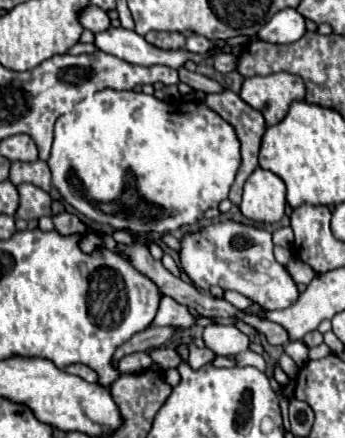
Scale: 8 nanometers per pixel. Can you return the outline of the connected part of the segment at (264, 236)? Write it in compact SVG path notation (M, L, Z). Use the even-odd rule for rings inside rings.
M227 220L201 228L199 232L187 232L181 238L179 260L185 274L203 292L209 292L211 286L221 286L223 290L235 290L253 302L261 302L267 310L289 308L299 298L293 278L273 258L271 234L263 228Z

